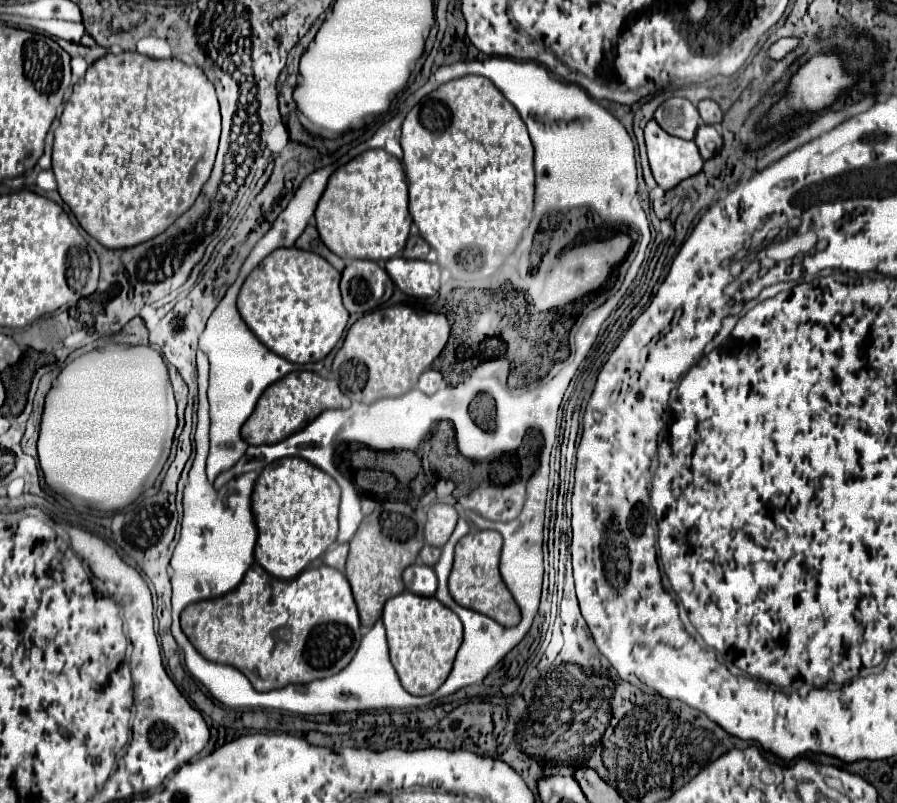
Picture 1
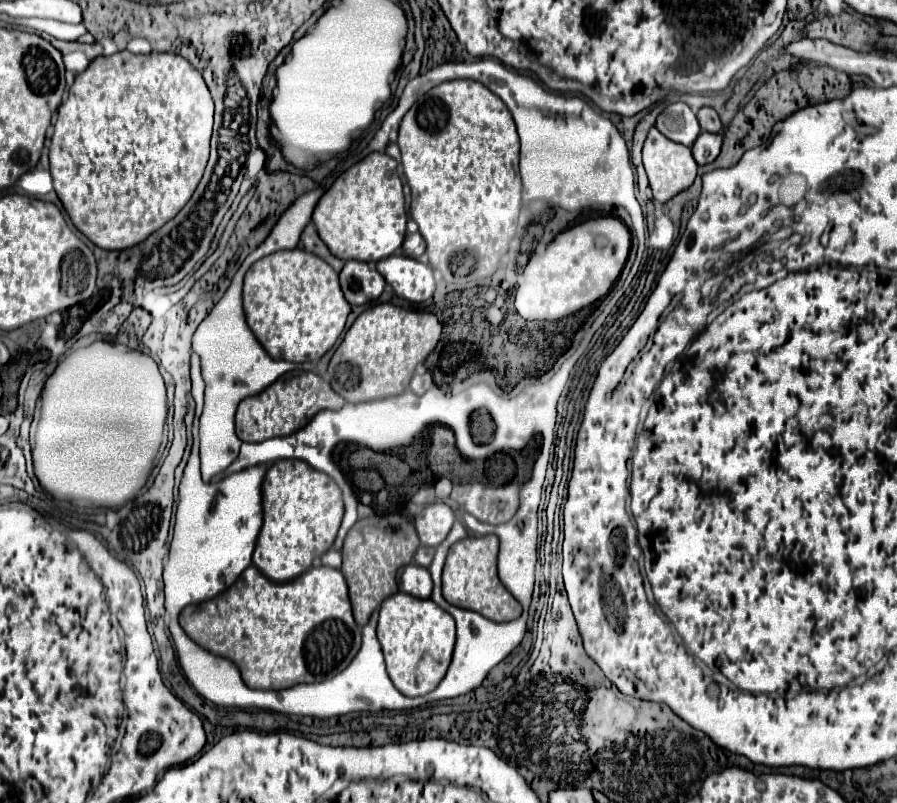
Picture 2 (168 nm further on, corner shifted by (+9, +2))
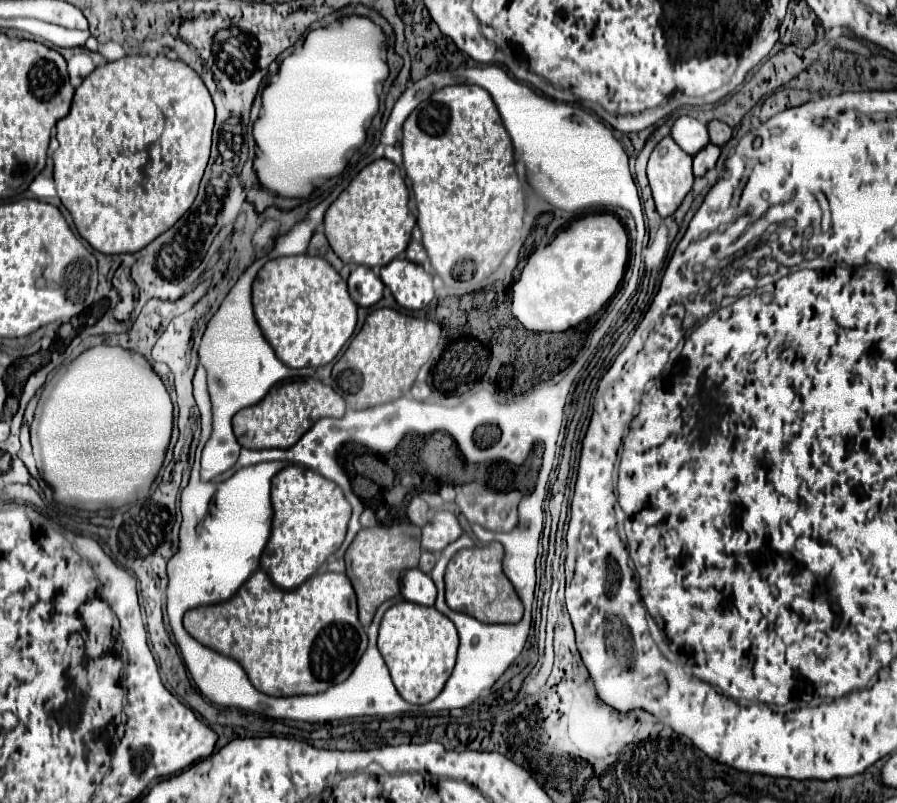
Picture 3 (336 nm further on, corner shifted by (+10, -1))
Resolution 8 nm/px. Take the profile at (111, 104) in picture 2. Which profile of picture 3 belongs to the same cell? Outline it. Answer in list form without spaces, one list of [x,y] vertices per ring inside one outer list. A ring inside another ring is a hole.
[[[127,55],[119,61],[111,61],[105,65],[99,65],[89,77],[83,79],[83,83],[75,89],[71,111],[67,117],[63,117],[57,123],[57,141],[59,149],[53,153],[53,163],[55,163],[55,185],[57,185],[57,195],[65,209],[71,213],[73,223],[79,231],[79,235],[99,253],[107,255],[117,255],[117,253],[133,253],[149,245],[157,235],[167,231],[195,201],[199,181],[203,177],[205,165],[209,161],[209,149],[211,149],[211,131],[213,131],[213,121],[215,121],[215,107],[211,101],[211,95],[201,81],[201,77],[183,61],[179,59],[169,59],[169,57],[149,57],[149,55]]]

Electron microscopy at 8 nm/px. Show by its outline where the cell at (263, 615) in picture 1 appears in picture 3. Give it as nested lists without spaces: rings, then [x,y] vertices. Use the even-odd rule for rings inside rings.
[[[257,569],[239,591],[217,605],[195,607],[185,613],[183,627],[191,637],[209,649],[235,659],[247,673],[253,687],[267,695],[307,695],[321,693],[335,683],[345,681],[367,649],[367,635],[357,619],[357,601],[351,581],[345,573],[317,573],[297,589],[281,589],[271,583],[265,571]]]

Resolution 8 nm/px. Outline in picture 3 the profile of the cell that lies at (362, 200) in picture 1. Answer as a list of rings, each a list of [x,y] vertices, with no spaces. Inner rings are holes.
[[[389,159],[369,163],[325,211],[325,237],[335,255],[345,263],[365,267],[383,267],[393,261],[409,245],[411,229],[415,227],[407,201],[409,193],[397,165]]]

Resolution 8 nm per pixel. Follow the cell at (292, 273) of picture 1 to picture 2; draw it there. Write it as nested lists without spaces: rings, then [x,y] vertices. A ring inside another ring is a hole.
[[[300,248],[284,250],[270,254],[258,260],[244,278],[244,312],[248,326],[256,334],[258,342],[266,348],[266,352],[276,360],[290,360],[290,362],[318,362],[340,338],[346,328],[346,320],[350,314],[350,304],[346,302],[338,272],[330,268],[322,258],[302,252]]]

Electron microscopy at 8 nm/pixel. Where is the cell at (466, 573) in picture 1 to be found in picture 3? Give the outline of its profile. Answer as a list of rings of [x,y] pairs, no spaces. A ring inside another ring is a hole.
[[[491,541],[483,547],[461,549],[453,555],[445,571],[445,601],[453,611],[467,613],[481,623],[517,623],[523,617],[523,605],[501,569],[503,545]]]

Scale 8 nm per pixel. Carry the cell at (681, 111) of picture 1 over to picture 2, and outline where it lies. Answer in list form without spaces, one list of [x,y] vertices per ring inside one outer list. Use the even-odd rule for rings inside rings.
[[[676,102],[670,104],[656,120],[656,128],[670,140],[684,144],[684,146],[692,146],[694,140],[700,136],[702,128],[698,124],[696,114],[690,110],[688,104],[684,102]]]

